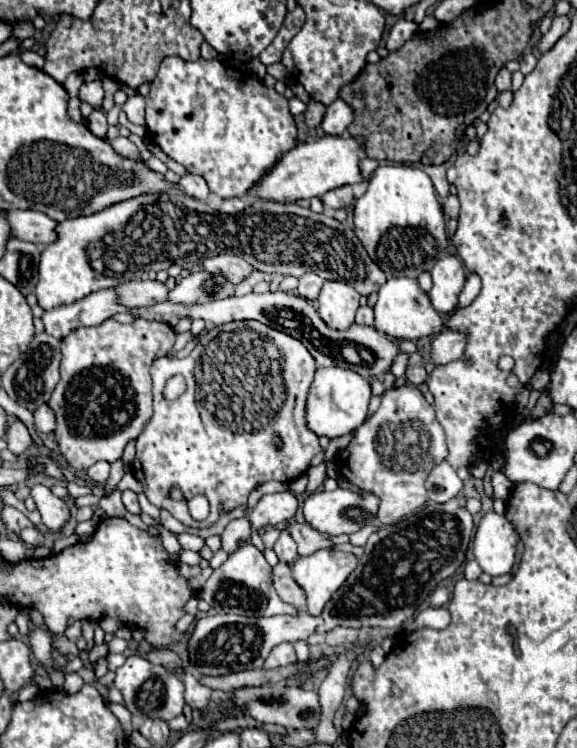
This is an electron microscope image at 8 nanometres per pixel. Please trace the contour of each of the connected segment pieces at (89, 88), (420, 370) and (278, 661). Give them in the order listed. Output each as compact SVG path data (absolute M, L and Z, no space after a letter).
M95 80L95 82L83 82L83 86L79 90L79 98L81 98L81 102L89 104L91 108L101 108L101 102L103 102L101 82L99 80Z
M407 366L405 376L407 376L407 380L409 380L411 384L421 386L421 384L425 382L425 378L427 378L427 372L425 372L423 366Z
M279 644L271 650L269 658L265 660L265 668L271 670L271 668L279 668L279 666L287 666L287 664L295 664L297 658L295 658L295 650L293 650L293 644Z

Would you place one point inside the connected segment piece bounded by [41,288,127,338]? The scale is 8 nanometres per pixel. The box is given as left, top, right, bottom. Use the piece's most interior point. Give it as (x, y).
(92, 310)

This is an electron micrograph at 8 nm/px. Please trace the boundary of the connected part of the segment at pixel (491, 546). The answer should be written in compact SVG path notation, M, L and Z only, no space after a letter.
M495 510L487 512L473 540L473 554L481 570L489 576L507 574L515 562L515 546L519 540L519 532L505 514L497 514Z

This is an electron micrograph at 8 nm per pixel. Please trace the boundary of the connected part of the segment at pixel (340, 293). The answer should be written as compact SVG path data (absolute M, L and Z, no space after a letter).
M325 280L319 294L319 316L327 326L335 330L345 330L353 324L355 310L359 308L359 294L347 282Z

